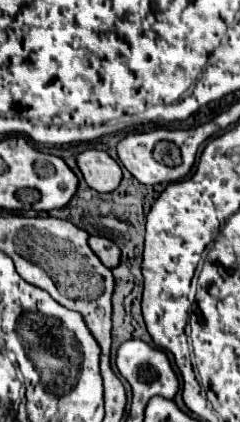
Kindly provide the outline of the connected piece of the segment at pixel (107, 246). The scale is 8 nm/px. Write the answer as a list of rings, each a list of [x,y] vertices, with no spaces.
[[[90,237],[88,245],[106,267],[112,269],[112,267],[116,267],[120,263],[120,249],[110,239],[106,239],[106,237]]]

